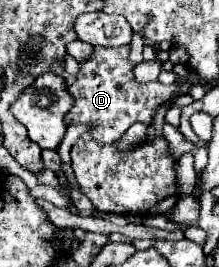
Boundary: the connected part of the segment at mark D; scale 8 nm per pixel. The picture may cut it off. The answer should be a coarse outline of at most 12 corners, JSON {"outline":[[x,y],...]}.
{"outline":[[96,47],[66,123],[114,143],[180,93],[134,81],[130,47]]}

